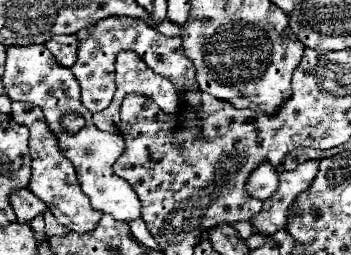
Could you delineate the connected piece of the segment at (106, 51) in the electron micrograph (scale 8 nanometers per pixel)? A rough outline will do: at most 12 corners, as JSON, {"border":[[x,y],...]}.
{"border":[[110,16],[80,30],[70,70],[82,104],[102,112],[114,96],[122,50],[142,58],[198,110],[202,92],[182,40],[136,18]]}

